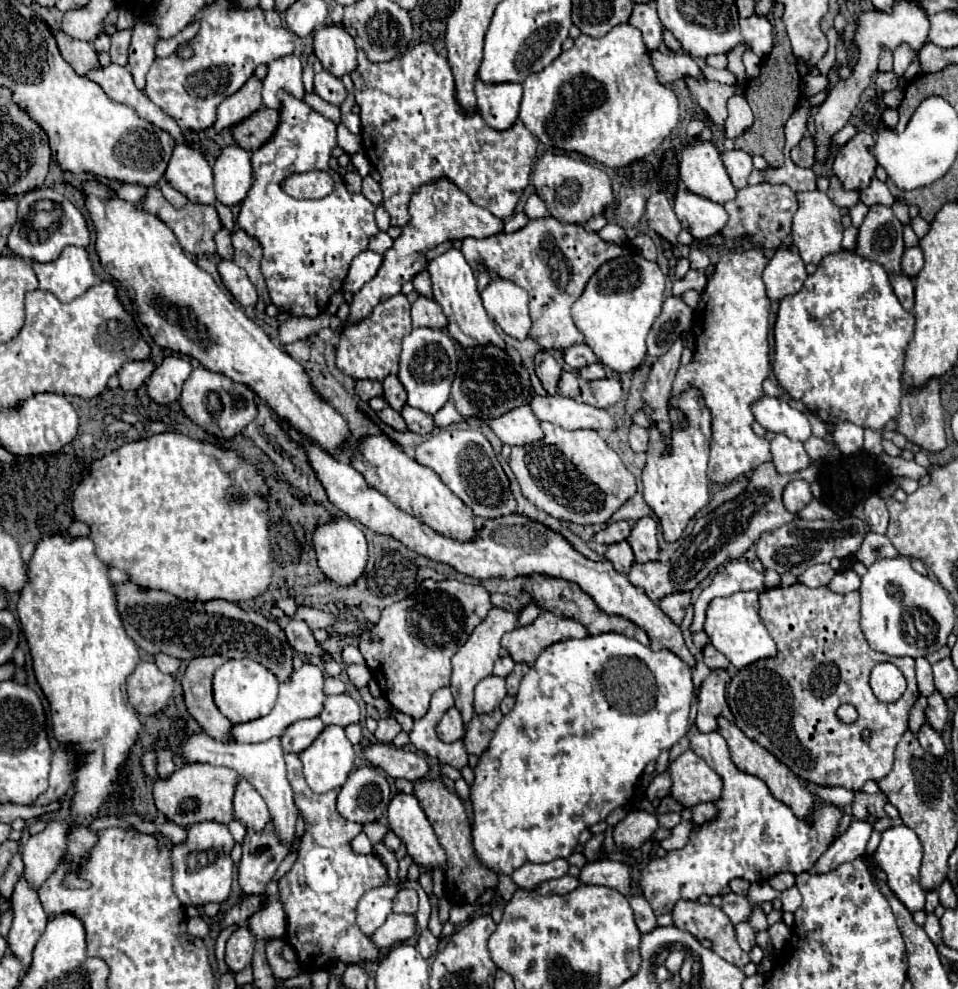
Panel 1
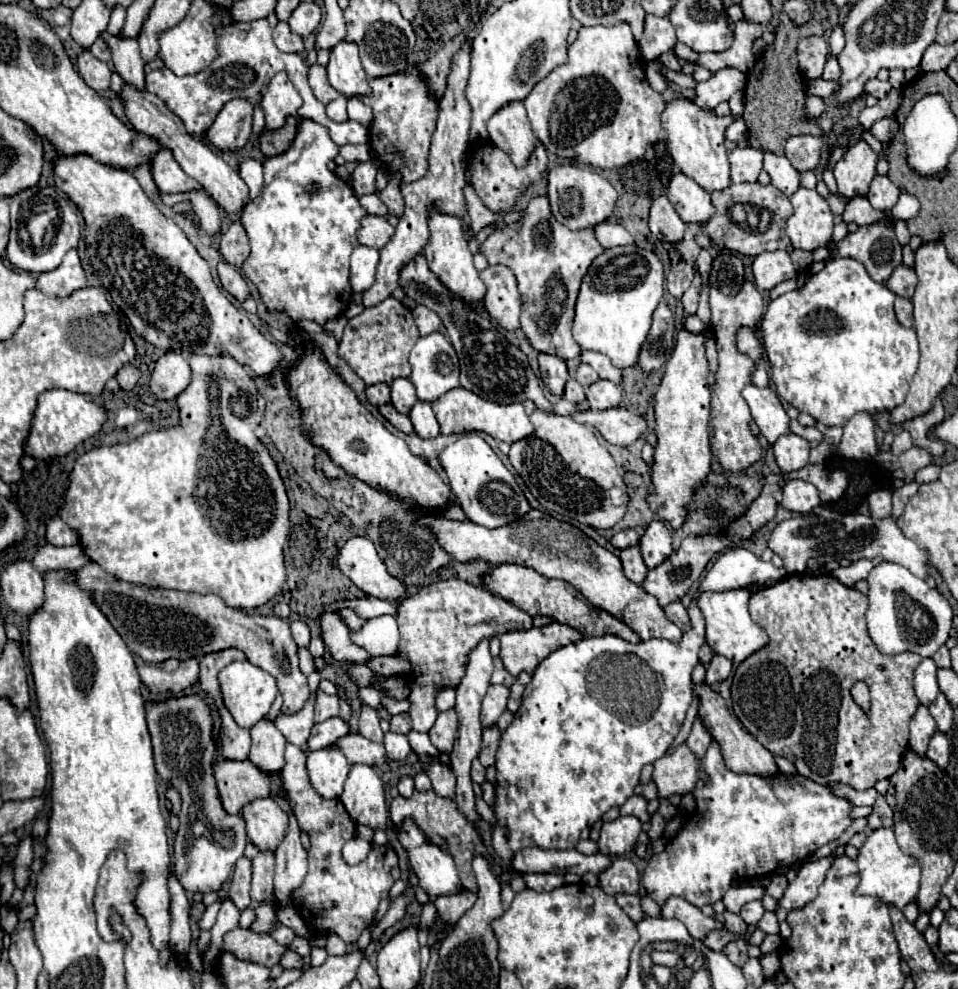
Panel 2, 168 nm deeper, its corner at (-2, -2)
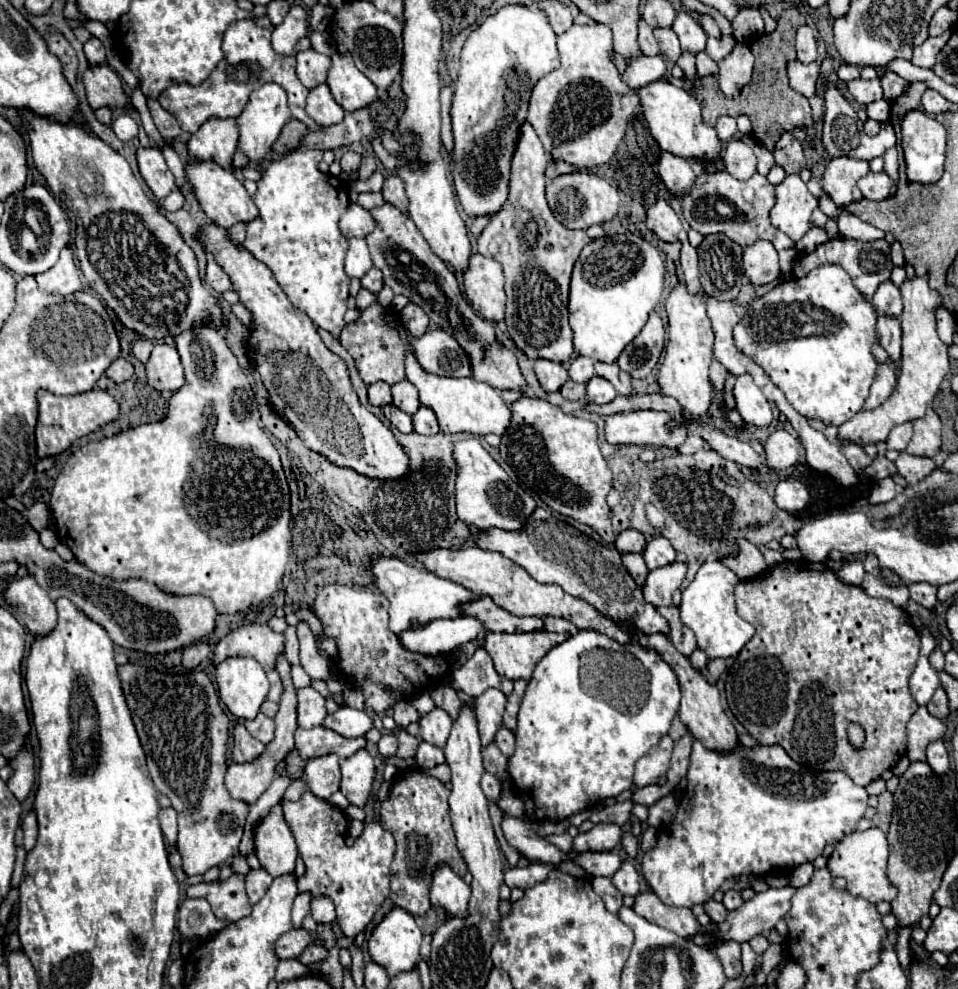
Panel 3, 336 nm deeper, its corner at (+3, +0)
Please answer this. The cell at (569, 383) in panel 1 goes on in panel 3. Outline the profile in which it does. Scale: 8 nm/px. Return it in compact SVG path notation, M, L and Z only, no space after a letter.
M571 379L559 391L561 391L561 395L565 399L571 399L571 401L583 401L585 399L585 385L579 385L579 383L571 381Z

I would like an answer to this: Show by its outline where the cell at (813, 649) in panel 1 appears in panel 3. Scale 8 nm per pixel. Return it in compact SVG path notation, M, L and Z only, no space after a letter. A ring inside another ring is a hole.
M805 559L783 561L775 567L769 567L765 573L761 573L753 579L741 581L735 589L735 599L737 599L739 615L745 621L749 621L757 631L755 637L735 657L735 661L727 673L727 681L725 681L729 709L737 717L737 721L747 729L747 733L753 735L761 745L781 745L789 753L789 757L793 757L793 761L797 761L799 765L811 765L819 771L843 771L851 777L851 781L855 785L861 785L861 787L865 787L873 779L879 779L883 771L897 765L897 761L905 755L905 743L907 743L905 725L911 719L911 715L915 713L915 709L919 707L907 687L909 677L911 677L915 663L917 663L917 655L919 655L919 633L911 625L907 625L905 611L901 611L899 607L895 607L887 599L869 597L857 585L847 585L847 583L839 581L837 575L825 563L811 563ZM849 723L857 723L863 727L867 739L861 747L853 747L849 743L849 739L847 739L847 725Z

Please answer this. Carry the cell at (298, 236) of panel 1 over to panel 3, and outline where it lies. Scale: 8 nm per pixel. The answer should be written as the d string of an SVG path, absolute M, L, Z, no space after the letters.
M297 147L291 151L291 155L285 155L279 161L273 161L257 181L257 193L253 197L259 215L247 223L247 237L243 241L243 249L253 253L257 261L265 263L289 301L301 309L307 311L309 319L339 337L341 329L345 327L343 315L347 311L347 297L349 297L349 277L343 271L343 257L347 253L347 239L339 231L339 217L349 207L349 187L343 179L327 175L319 171L319 161L323 159L321 149L309 149L309 147Z

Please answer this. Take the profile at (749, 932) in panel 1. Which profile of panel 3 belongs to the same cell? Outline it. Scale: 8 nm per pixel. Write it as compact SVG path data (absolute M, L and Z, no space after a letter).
M709 899L707 903L705 903L705 911L707 911L707 915L711 917L711 921L715 921L715 923L721 923L721 921L725 921L725 917L727 917L727 909L723 907L723 903L717 903L717 901L713 901L713 899Z

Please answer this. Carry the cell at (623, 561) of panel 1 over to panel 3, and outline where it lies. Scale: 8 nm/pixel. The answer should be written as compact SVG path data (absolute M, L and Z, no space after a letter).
M625 553L625 555L623 555L623 565L625 565L625 569L629 571L629 575L635 579L635 583L637 583L639 587L643 587L645 577L647 577L647 573L649 573L643 557L641 557L639 553Z

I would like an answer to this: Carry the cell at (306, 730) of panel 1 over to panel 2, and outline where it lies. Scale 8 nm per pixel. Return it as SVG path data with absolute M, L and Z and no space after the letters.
M330 717L324 723L318 723L312 727L308 749L310 751L324 749L348 733L350 733L350 723L346 723L342 717Z

